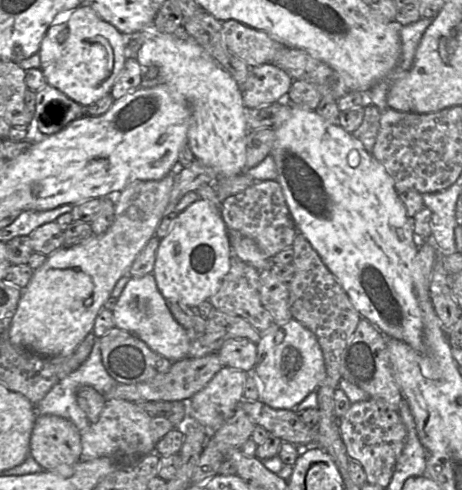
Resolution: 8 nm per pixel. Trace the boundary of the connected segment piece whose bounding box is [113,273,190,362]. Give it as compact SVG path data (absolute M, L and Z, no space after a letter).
M152 273L141 277L131 277L117 299L113 310L115 327L136 335L151 350L176 362L187 357L189 335L174 319L167 301L159 291Z

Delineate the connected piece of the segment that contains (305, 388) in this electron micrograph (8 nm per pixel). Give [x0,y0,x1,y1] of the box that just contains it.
[251,318,326,410]

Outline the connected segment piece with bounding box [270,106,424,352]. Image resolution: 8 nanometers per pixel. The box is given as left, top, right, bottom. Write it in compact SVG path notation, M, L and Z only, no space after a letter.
M291 106L288 120L275 129L275 140L270 154L274 158L277 181L297 231L309 241L347 293L360 316L385 337L397 339L414 350L423 352L423 322L414 295L412 275L412 264L420 243L414 236L412 219L406 214L395 190L394 181L383 165L338 123L330 123L315 110L298 106Z

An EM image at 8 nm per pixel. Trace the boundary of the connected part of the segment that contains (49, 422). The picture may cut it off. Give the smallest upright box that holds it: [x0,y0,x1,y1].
[30,414,81,470]

